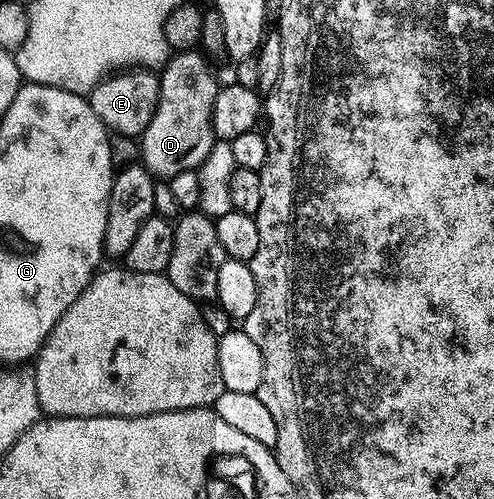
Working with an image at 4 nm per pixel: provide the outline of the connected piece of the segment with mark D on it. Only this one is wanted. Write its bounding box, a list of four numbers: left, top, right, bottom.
[142,51,218,179]

